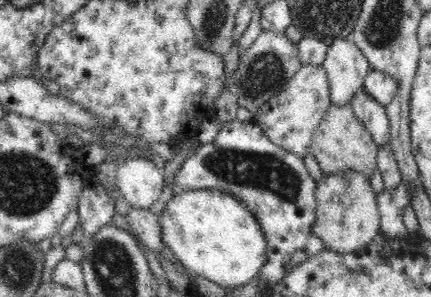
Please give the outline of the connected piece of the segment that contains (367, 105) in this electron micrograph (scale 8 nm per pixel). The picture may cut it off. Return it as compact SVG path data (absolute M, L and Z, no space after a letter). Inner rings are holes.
M364 88L353 97L351 105L365 130L372 135L376 146L380 149L389 144L392 133L385 106L372 99Z

